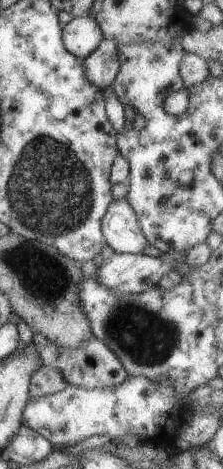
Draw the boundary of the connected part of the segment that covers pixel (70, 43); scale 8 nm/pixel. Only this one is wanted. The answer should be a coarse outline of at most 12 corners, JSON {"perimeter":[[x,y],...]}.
{"perimeter":[[90,16],[63,27],[65,48],[81,61],[104,34]]}

